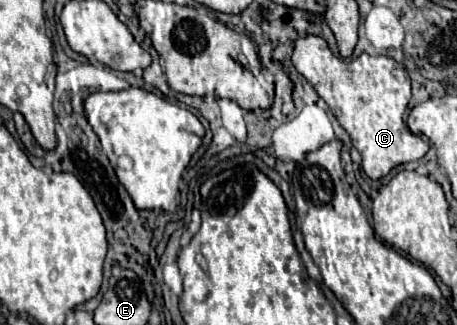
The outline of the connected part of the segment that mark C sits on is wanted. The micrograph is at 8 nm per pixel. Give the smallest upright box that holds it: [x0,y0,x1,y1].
[295,35,429,179]

